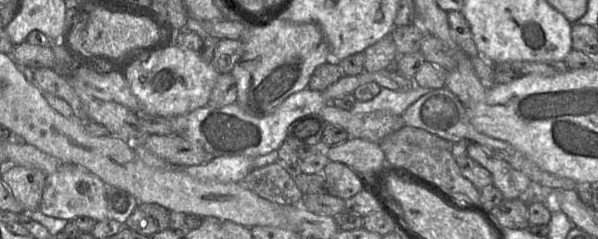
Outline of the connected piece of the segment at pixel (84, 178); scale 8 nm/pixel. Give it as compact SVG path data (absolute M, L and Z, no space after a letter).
M63 164L47 175L38 210L43 214L68 221L79 216L91 217L97 222L109 219L105 197L105 184L87 168L76 164Z

